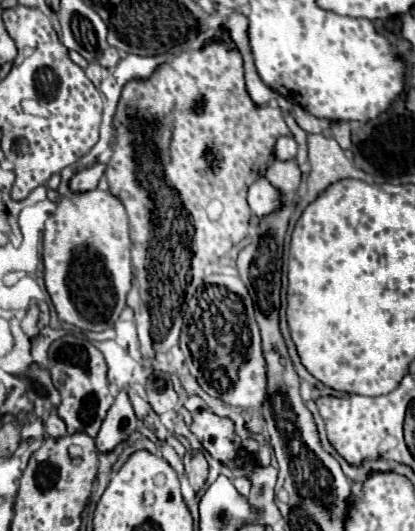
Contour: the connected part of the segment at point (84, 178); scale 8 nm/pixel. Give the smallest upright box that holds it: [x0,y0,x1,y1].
[70,162,106,192]

